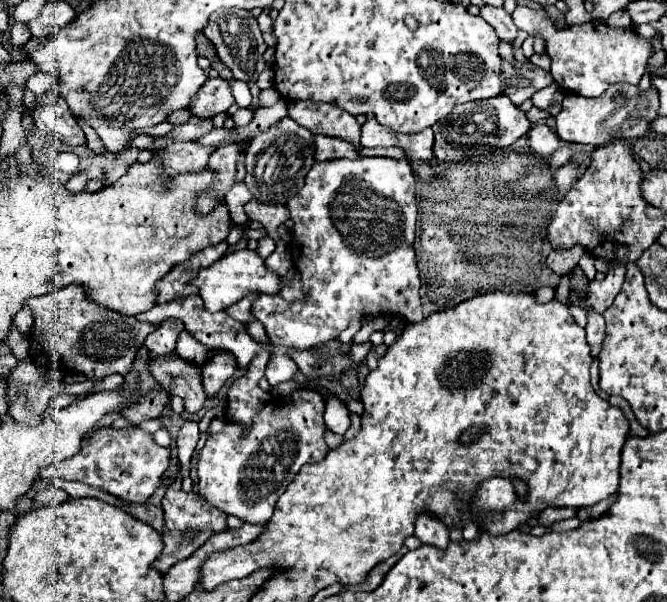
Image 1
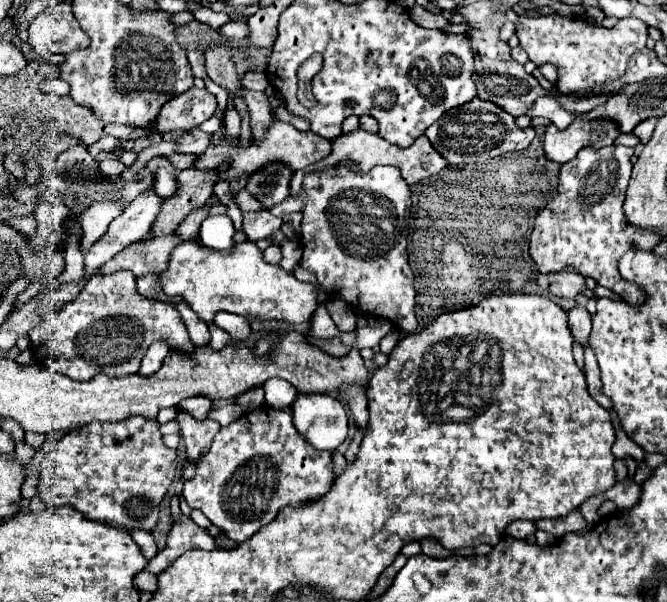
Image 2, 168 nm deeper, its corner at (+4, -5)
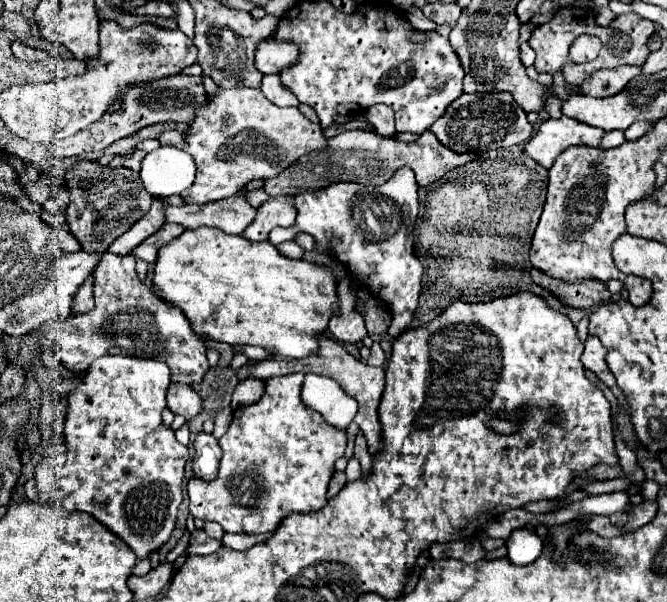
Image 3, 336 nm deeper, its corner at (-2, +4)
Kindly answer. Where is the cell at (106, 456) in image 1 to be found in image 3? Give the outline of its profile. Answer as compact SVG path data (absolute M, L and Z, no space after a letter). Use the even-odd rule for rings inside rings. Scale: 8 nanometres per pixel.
M104 356L104 358L96 358L86 376L82 378L82 382L68 394L68 410L66 410L66 444L68 444L68 452L66 452L66 464L60 472L60 482L58 482L58 490L52 494L50 502L56 506L62 506L68 512L86 512L90 516L94 516L100 524L104 524L112 534L116 534L120 540L124 540L128 544L128 548L134 550L138 560L146 560L150 558L152 552L160 550L174 526L176 526L176 512L178 506L184 500L184 492L182 492L182 480L184 480L184 466L188 462L188 448L182 446L176 438L174 432L170 428L166 428L162 424L162 410L166 408L166 388L170 384L170 368L166 366L166 362L160 360L136 360L136 358L128 358L128 356Z

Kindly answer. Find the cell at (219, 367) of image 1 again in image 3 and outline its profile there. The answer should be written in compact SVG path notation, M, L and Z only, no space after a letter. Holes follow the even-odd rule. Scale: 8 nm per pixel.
M170 384L166 400L168 400L166 408L172 414L184 416L186 420L200 414L200 410L202 410L202 398L186 384Z

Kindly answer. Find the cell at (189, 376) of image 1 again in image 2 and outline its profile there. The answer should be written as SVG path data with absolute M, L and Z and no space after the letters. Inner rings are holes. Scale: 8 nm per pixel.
M178 409L176 421L180 425L180 435L184 437L184 443L186 443L188 459L196 461L196 457L200 457L200 453L206 453L210 449L210 443L212 443L214 435L218 433L220 425L218 425L218 421L212 421L212 419L198 421L184 409Z

